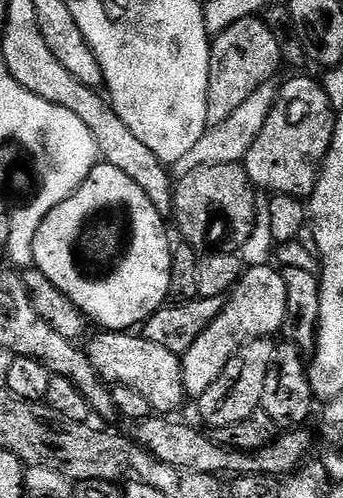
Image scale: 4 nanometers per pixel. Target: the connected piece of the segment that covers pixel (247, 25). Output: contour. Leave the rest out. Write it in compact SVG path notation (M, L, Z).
M260 16L239 19L231 23L222 33L216 34L212 42L213 74L209 76L209 120L213 125L223 123L260 85L274 80L277 68L283 65L283 45L277 42L268 20Z

